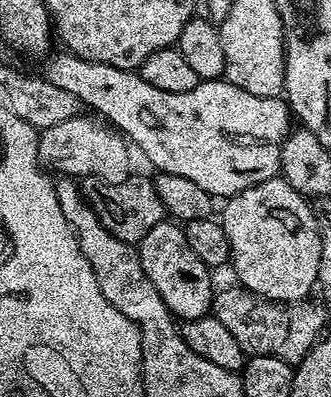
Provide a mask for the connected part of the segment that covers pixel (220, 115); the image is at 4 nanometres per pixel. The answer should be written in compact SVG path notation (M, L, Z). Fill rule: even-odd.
M50 53L44 59L40 77L55 84L55 88L71 92L84 107L95 110L96 115L145 153L154 171L187 176L187 180L199 184L209 194L228 200L251 185L256 162L276 163L281 157L281 145L291 129L291 111L280 97L251 96L251 92L243 92L243 88L224 80L198 81L191 92L163 92L163 88L147 84L137 70L120 70L111 64L83 60L78 54L60 53Z

